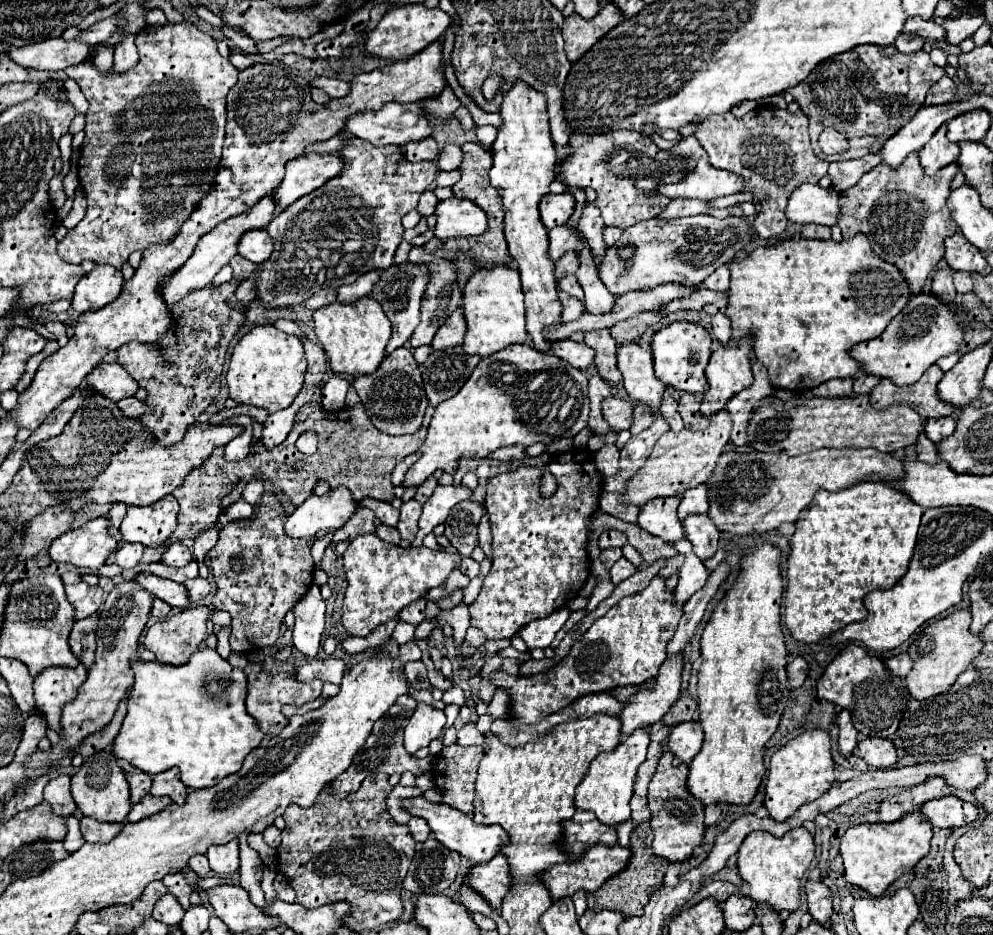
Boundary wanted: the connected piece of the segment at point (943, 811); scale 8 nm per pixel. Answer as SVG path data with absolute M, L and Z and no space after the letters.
M941 797L921 805L921 815L931 821L933 827L959 827L977 819L977 807L961 801L959 797Z

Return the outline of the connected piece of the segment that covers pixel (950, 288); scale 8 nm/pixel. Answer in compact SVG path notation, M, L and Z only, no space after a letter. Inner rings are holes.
M941 261L941 265L935 269L933 275L933 283L931 283L931 291L935 295L939 295L941 299L945 299L947 303L955 301L955 285L953 285L953 277L951 277L951 269Z

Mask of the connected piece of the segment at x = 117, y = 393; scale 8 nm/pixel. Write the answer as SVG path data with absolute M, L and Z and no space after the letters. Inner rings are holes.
M101 363L97 365L87 377L85 383L97 391L109 397L111 401L119 401L123 397L133 397L137 393L137 381L125 373L123 365L117 363Z

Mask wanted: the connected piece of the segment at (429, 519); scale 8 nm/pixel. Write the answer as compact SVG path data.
M437 485L431 499L423 505L423 513L419 517L419 532L417 537L411 542L413 547L423 546L423 538L427 533L431 533L439 523L443 523L449 515L449 509L453 505L457 505L463 499L471 499L473 497L473 489L461 485Z

